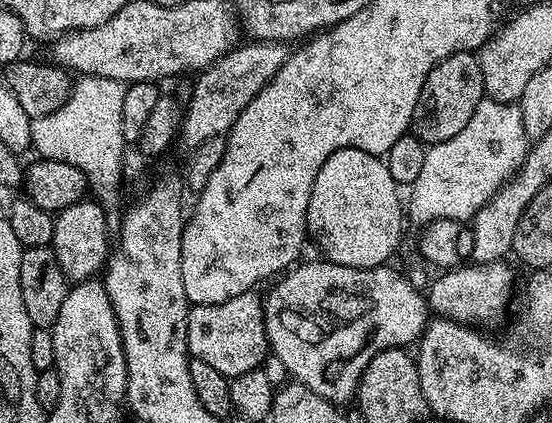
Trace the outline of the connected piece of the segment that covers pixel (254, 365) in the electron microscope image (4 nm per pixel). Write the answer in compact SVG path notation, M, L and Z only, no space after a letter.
M248 291L215 305L190 306L187 345L192 358L207 361L207 365L219 369L224 375L232 377L258 370L270 354L262 296Z

